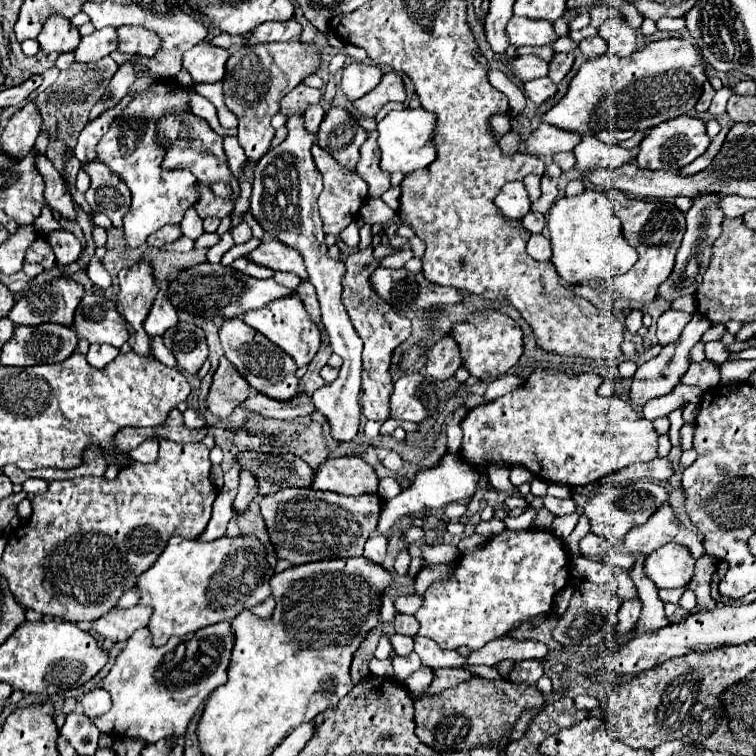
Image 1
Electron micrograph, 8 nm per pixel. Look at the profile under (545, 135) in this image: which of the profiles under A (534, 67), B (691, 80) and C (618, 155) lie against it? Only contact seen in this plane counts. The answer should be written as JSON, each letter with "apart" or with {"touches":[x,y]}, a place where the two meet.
{"A":"apart","B":{"touches":[562,128]},"C":{"touches":[576,144]}}

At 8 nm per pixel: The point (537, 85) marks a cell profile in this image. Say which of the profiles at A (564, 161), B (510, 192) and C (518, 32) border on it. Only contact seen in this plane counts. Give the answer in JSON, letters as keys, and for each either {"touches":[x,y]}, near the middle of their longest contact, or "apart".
{"A":"apart","B":"apart","C":"apart"}

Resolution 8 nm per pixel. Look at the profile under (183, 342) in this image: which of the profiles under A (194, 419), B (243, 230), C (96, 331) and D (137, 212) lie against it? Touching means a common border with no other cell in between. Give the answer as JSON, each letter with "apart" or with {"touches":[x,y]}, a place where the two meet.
{"A":"apart","B":"apart","C":"apart","D":"apart"}

